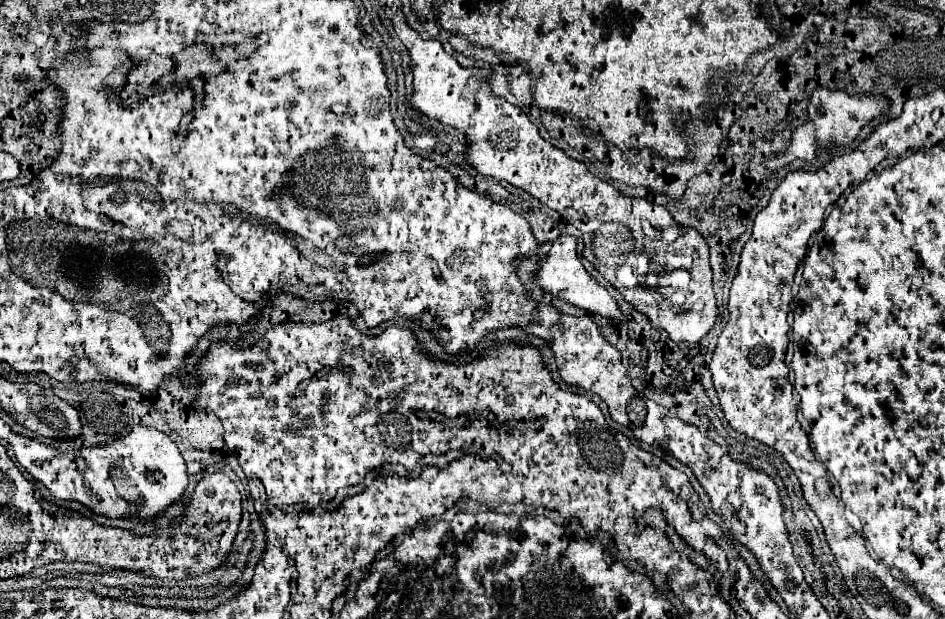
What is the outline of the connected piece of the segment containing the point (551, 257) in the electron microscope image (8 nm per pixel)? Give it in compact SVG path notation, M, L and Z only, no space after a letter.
M561 235L555 243L553 243L553 249L549 251L547 259L539 263L539 271L537 271L537 283L551 291L555 297L563 299L563 301L569 301L573 303L575 307L581 307L581 309L587 309L591 313L597 313L601 317L607 317L607 319L613 319L613 321L621 321L621 323L627 323L629 321L629 315L625 315L621 311L621 307L617 305L617 301L609 295L609 291L599 285L599 281L595 277L591 277L579 255L577 255L577 239L571 237L571 235Z

